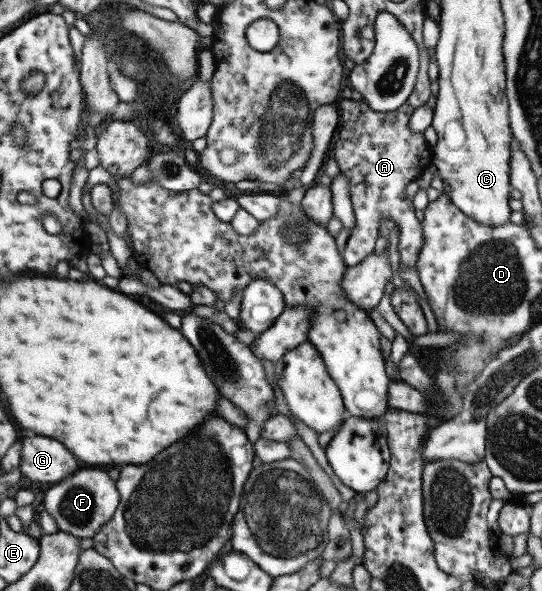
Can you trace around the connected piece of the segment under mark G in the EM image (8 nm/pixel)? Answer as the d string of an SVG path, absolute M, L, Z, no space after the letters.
M32 436L20 440L19 468L32 483L60 483L79 469L76 458L56 440Z

